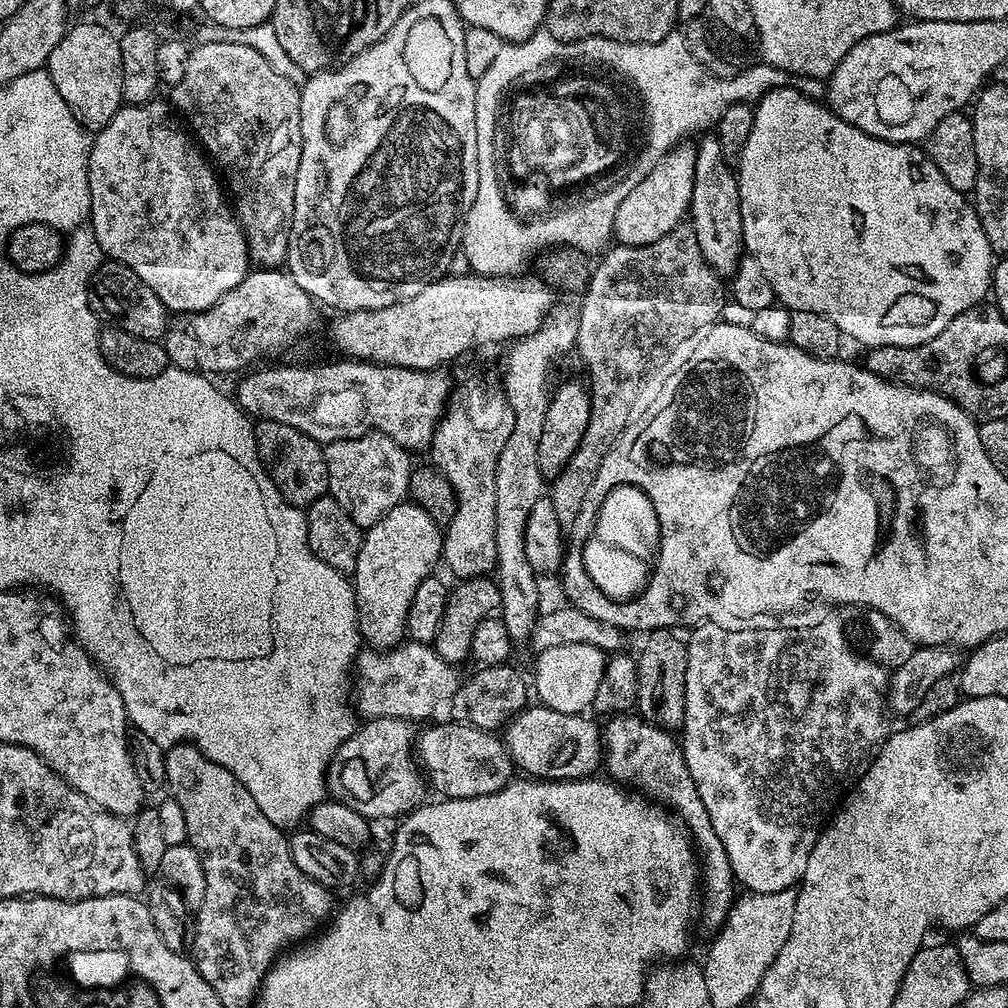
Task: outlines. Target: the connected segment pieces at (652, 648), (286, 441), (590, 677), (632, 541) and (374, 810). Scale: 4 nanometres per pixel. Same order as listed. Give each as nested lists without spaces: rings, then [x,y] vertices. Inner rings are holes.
[[[656,628],[643,637],[644,645],[640,656],[635,657],[638,670],[638,698],[636,708],[639,715],[656,724],[659,728],[680,730],[684,726],[686,714],[686,662],[688,645],[679,640],[675,631],[667,628]]]
[[[257,419],[254,427],[256,429],[256,449],[260,455],[260,461],[264,463],[268,476],[274,482],[276,489],[282,494],[284,501],[293,508],[306,510],[314,502],[318,502],[318,498],[328,495],[326,458],[324,457],[324,448],[317,440],[302,434],[302,430],[294,430],[294,426],[286,426],[286,422]]]
[[[571,644],[570,646],[550,646],[550,650],[542,650],[535,657],[536,684],[534,680],[534,696],[541,705],[550,710],[558,710],[562,714],[584,714],[592,708],[594,694],[598,694],[598,682],[602,682],[602,674],[606,663],[606,653],[598,646],[589,644]]]
[[[620,482],[607,489],[601,495],[593,516],[586,518],[583,533],[615,550],[631,550],[632,558],[648,567],[650,572],[657,568],[658,558],[662,558],[659,546],[662,542],[662,522],[651,493],[643,484]]]
[[[378,718],[377,720],[365,719],[362,726],[357,727],[351,738],[344,742],[335,758],[328,766],[327,791],[331,799],[350,806],[369,822],[376,820],[392,820],[403,818],[409,812],[425,803],[427,792],[430,792],[426,777],[414,755],[414,745],[418,735],[418,728],[411,720],[402,718]]]

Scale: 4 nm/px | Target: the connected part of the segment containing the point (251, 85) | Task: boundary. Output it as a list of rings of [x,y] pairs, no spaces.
[[[214,42],[195,47],[188,53],[182,82],[171,85],[171,107],[184,112],[199,147],[222,173],[248,243],[249,261],[260,268],[280,268],[288,258],[288,226],[294,214],[294,186],[302,154],[300,88],[282,78],[250,46]]]

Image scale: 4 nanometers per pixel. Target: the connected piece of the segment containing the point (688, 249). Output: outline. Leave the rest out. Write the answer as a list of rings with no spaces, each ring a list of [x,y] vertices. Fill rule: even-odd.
[[[682,222],[658,242],[646,246],[609,247],[599,260],[600,265],[591,269],[583,289],[584,301],[576,320],[575,351],[580,352],[588,371],[590,422],[586,434],[582,434],[580,449],[550,484],[554,514],[564,526],[575,525],[582,498],[594,483],[602,458],[641,407],[644,391],[664,384],[676,369],[675,352],[721,319],[722,280],[702,258],[691,223]]]

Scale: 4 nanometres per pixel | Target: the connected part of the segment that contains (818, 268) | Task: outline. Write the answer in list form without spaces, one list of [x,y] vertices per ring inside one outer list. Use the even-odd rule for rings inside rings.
[[[779,88],[770,90],[754,105],[754,122],[750,126],[750,134],[738,153],[738,161],[734,171],[738,182],[738,198],[740,199],[740,217],[742,218],[742,238],[747,255],[762,266],[762,274],[774,290],[776,300],[792,312],[810,310],[814,314],[822,314],[838,326],[841,337],[857,340],[871,350],[882,346],[898,346],[909,348],[930,342],[930,338],[938,338],[958,314],[983,305],[984,295],[989,295],[992,287],[992,270],[994,253],[986,234],[982,230],[980,216],[970,203],[965,193],[954,190],[946,178],[942,178],[942,170],[934,166],[923,147],[914,144],[891,144],[885,140],[874,138],[838,118],[838,114],[828,107],[827,103],[811,100],[798,90]]]

